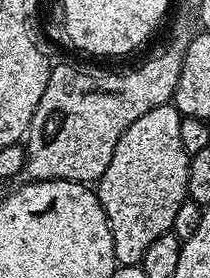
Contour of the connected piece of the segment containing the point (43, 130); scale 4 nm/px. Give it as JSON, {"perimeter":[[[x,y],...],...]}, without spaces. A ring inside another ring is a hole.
{"perimeter":[[[189,32],[176,34],[163,53],[152,54],[143,65],[127,73],[55,64],[48,75],[48,87],[44,87],[44,95],[40,95],[40,103],[30,120],[30,131],[24,138],[25,176],[31,181],[97,182],[104,171],[108,171],[108,162],[112,160],[112,151],[116,151],[116,143],[120,143],[120,135],[124,135],[124,131],[128,131],[128,127],[132,127],[140,115],[148,115],[148,111],[156,107],[171,104],[190,39]]]}

